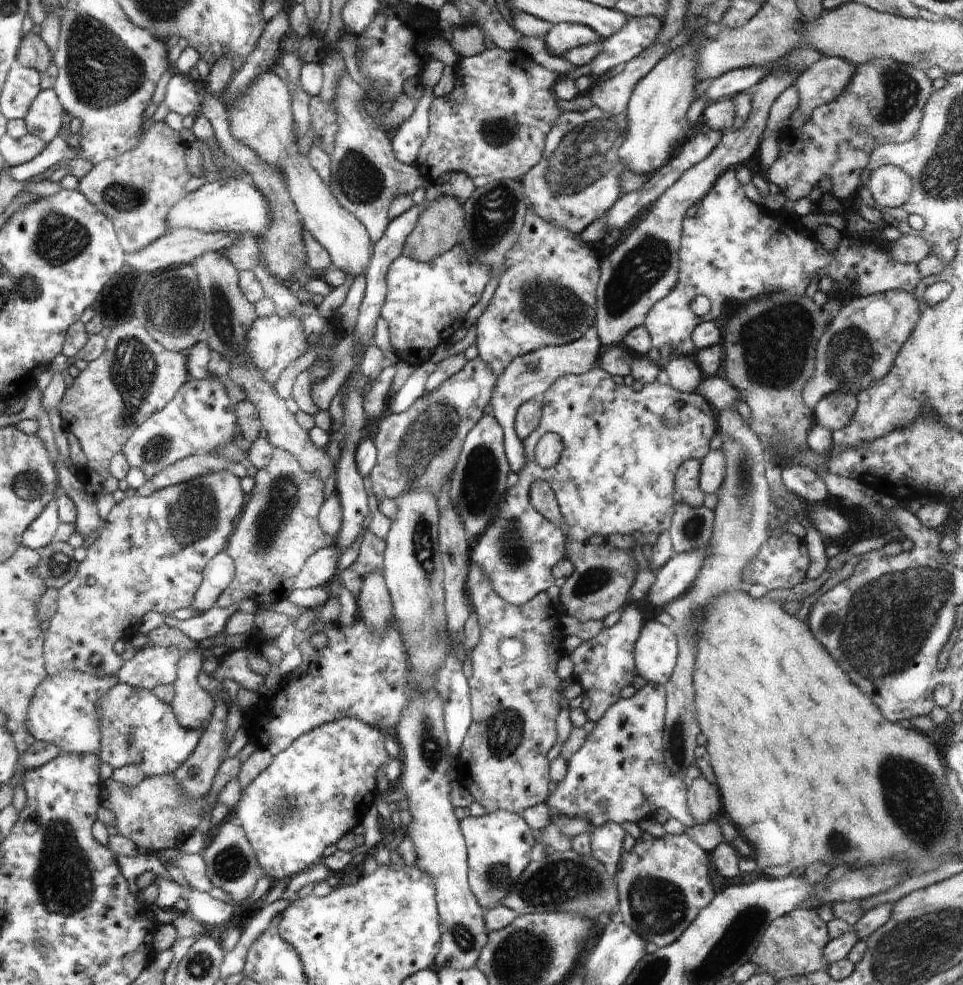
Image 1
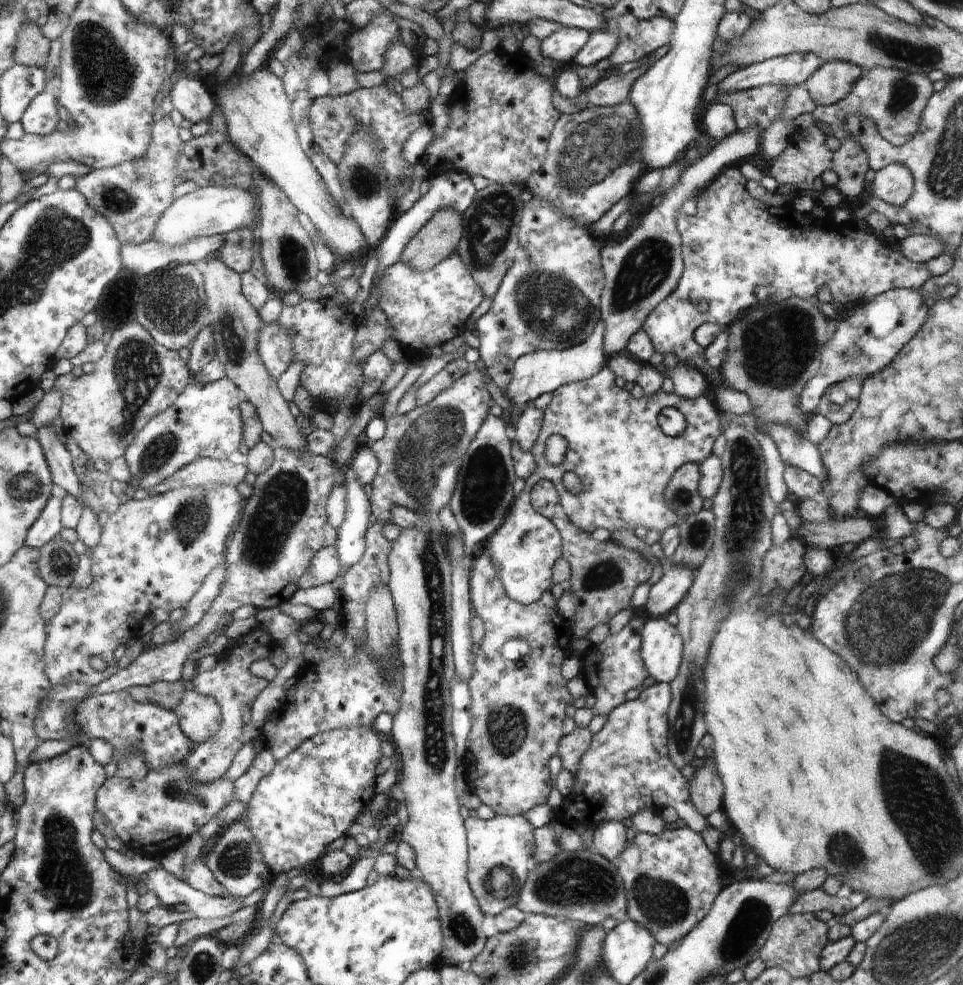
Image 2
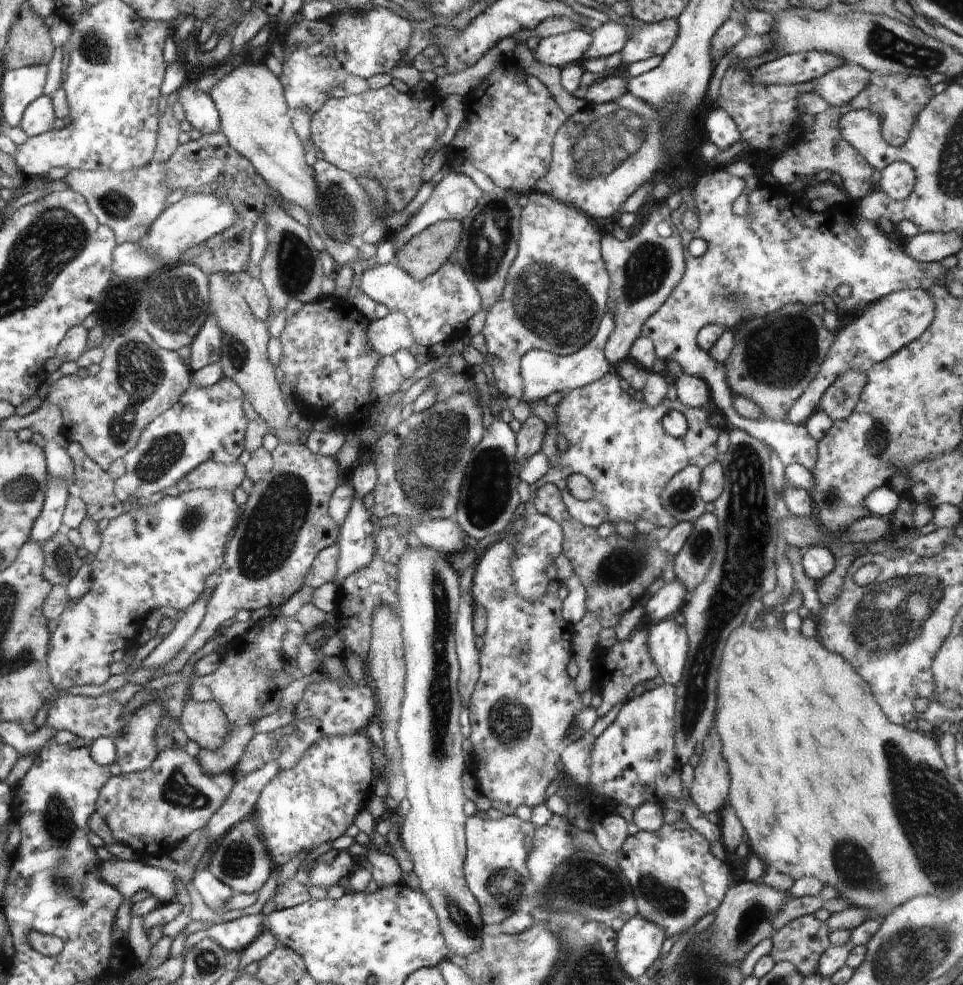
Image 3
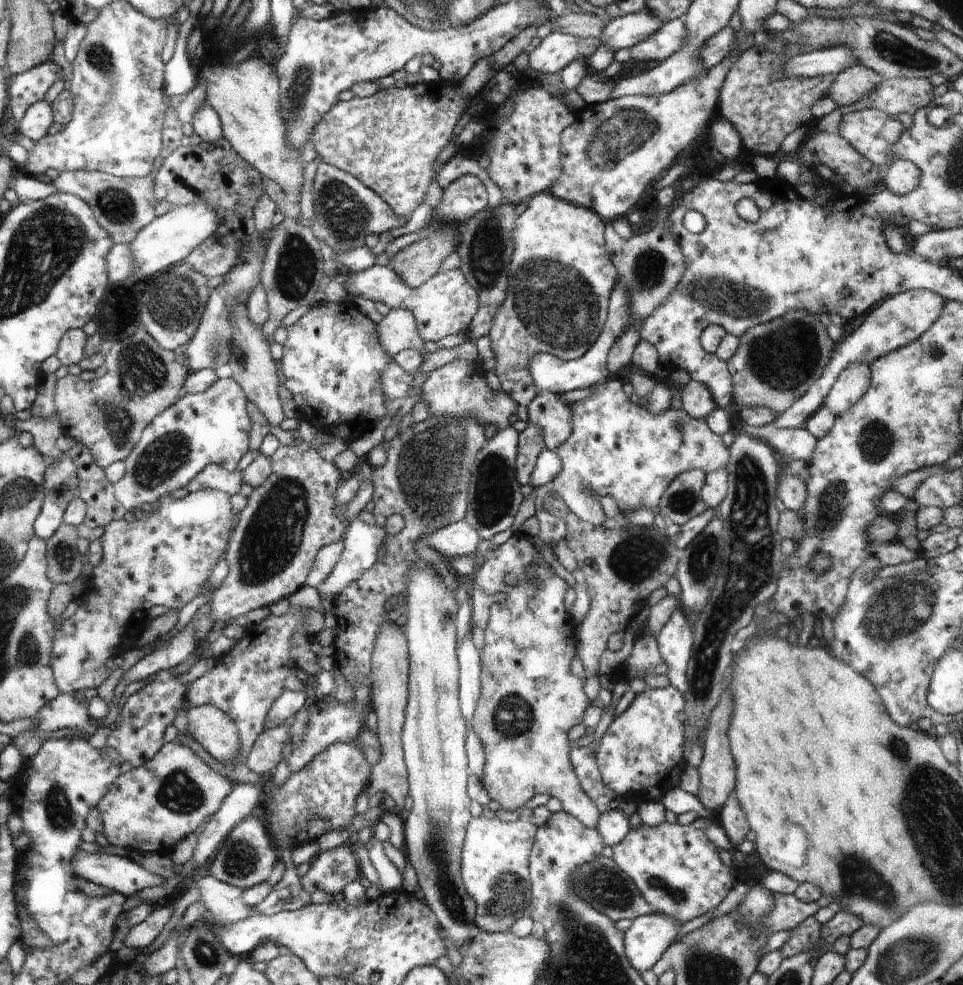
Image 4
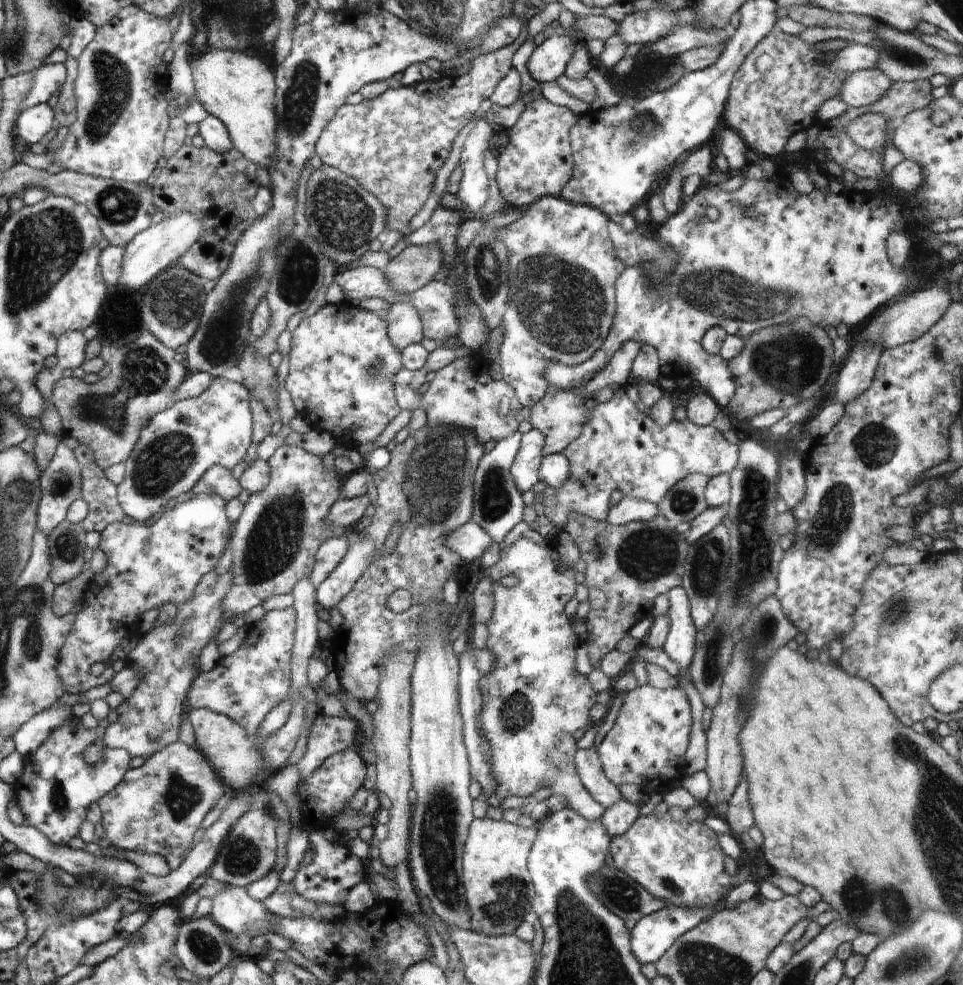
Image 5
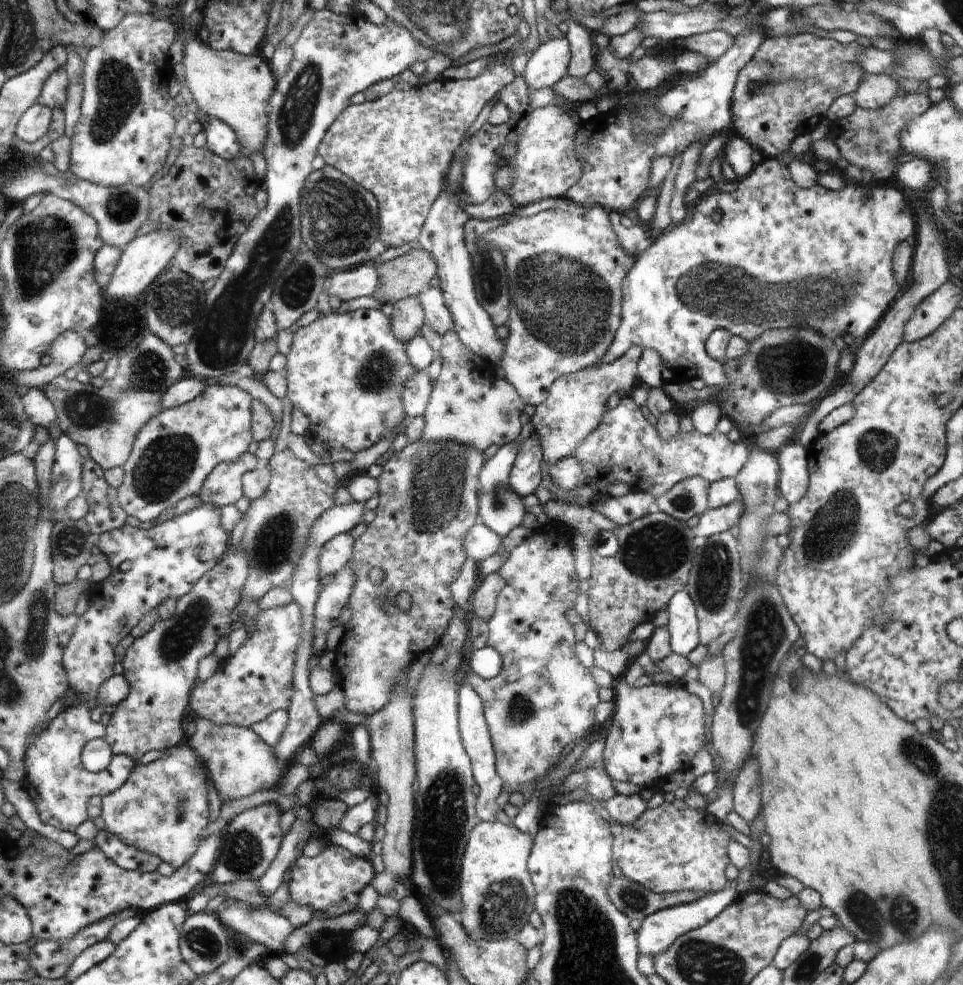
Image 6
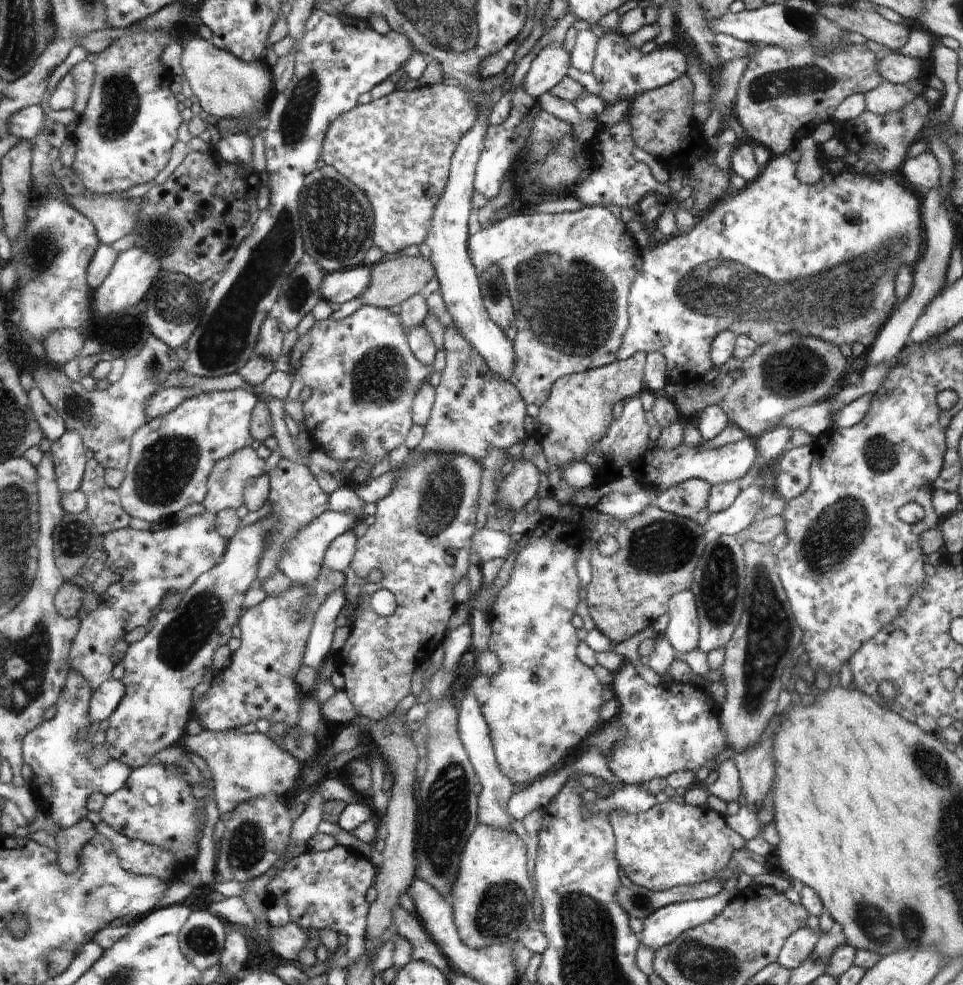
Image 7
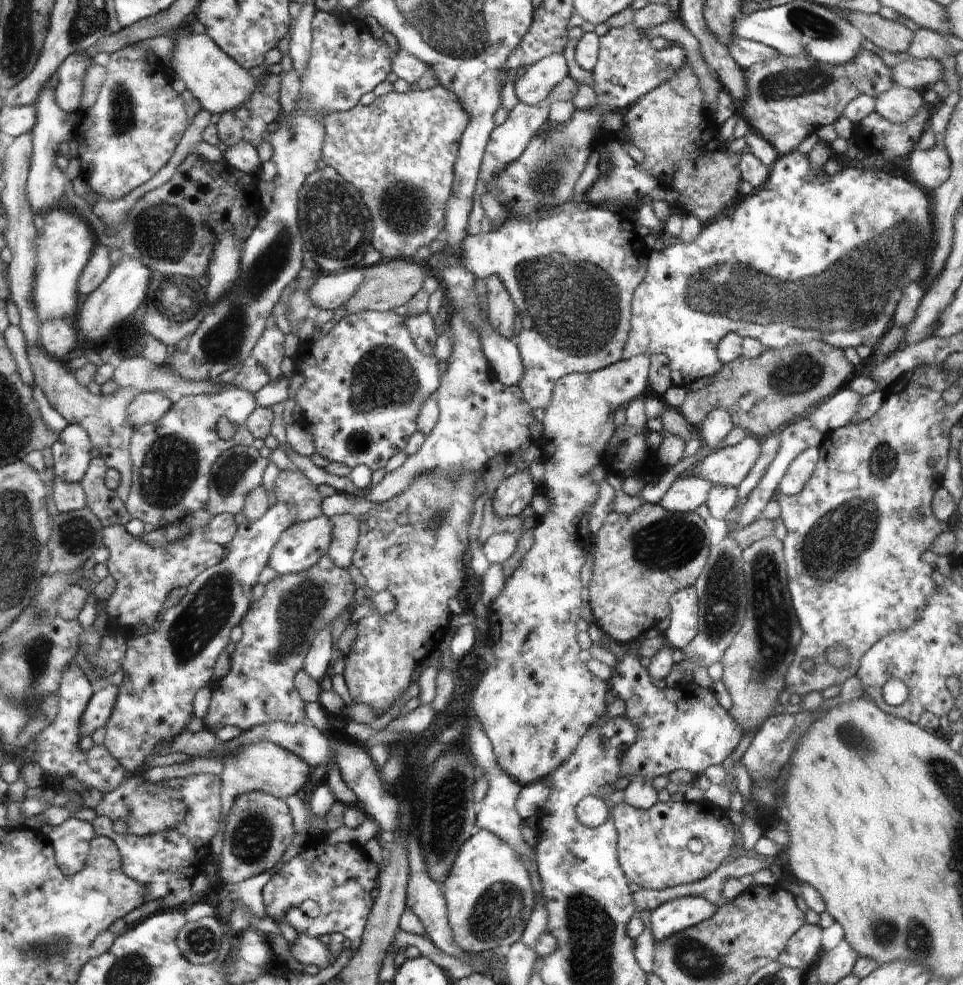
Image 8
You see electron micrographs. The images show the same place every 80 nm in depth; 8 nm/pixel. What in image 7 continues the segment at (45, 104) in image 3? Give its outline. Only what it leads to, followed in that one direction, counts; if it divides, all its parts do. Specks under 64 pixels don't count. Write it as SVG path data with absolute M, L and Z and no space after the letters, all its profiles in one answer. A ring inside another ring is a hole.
M32 105L15 112L11 120L8 119L7 133L16 136L20 141L34 141L35 136L38 136L40 131L45 127L46 120L48 120L48 116L44 113L44 108L41 105Z

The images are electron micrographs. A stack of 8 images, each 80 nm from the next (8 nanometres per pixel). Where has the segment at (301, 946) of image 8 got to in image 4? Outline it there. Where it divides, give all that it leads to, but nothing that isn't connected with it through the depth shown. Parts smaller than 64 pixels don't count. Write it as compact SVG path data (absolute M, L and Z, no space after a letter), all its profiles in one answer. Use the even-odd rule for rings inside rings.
M211 875L203 877L196 885L208 911L216 917L217 926L230 926L252 915L250 906L242 902L242 890L238 890Z

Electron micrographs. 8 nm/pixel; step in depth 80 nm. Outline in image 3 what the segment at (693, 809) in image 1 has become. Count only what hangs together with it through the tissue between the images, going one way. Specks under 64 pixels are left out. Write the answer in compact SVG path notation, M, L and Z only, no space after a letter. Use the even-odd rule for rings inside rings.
M716 728L708 732L708 737L702 742L704 750L694 768L694 780L689 786L688 798L704 816L711 812L721 811L729 800L731 779L728 764L722 755L722 744Z

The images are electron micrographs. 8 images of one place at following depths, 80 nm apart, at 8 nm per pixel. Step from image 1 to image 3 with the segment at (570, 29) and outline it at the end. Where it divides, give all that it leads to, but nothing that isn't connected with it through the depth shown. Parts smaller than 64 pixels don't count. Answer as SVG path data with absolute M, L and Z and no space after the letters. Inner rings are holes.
M584 30L542 37L533 56L546 66L561 69L584 58L590 48L591 38L591 33Z

